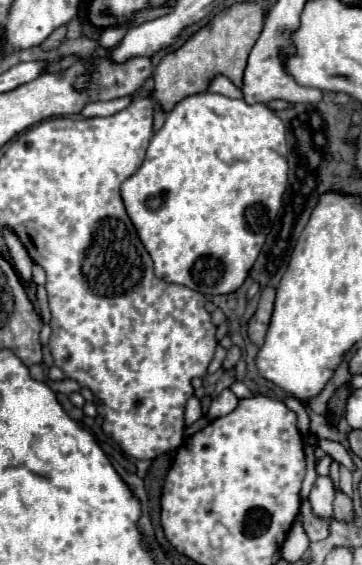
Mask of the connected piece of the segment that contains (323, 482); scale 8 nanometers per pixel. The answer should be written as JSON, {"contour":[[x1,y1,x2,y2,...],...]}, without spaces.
{"contour":[[318,477,314,483,314,489,310,493,312,511,318,517,330,517,332,515,332,501,334,501,334,483,330,477]]}

